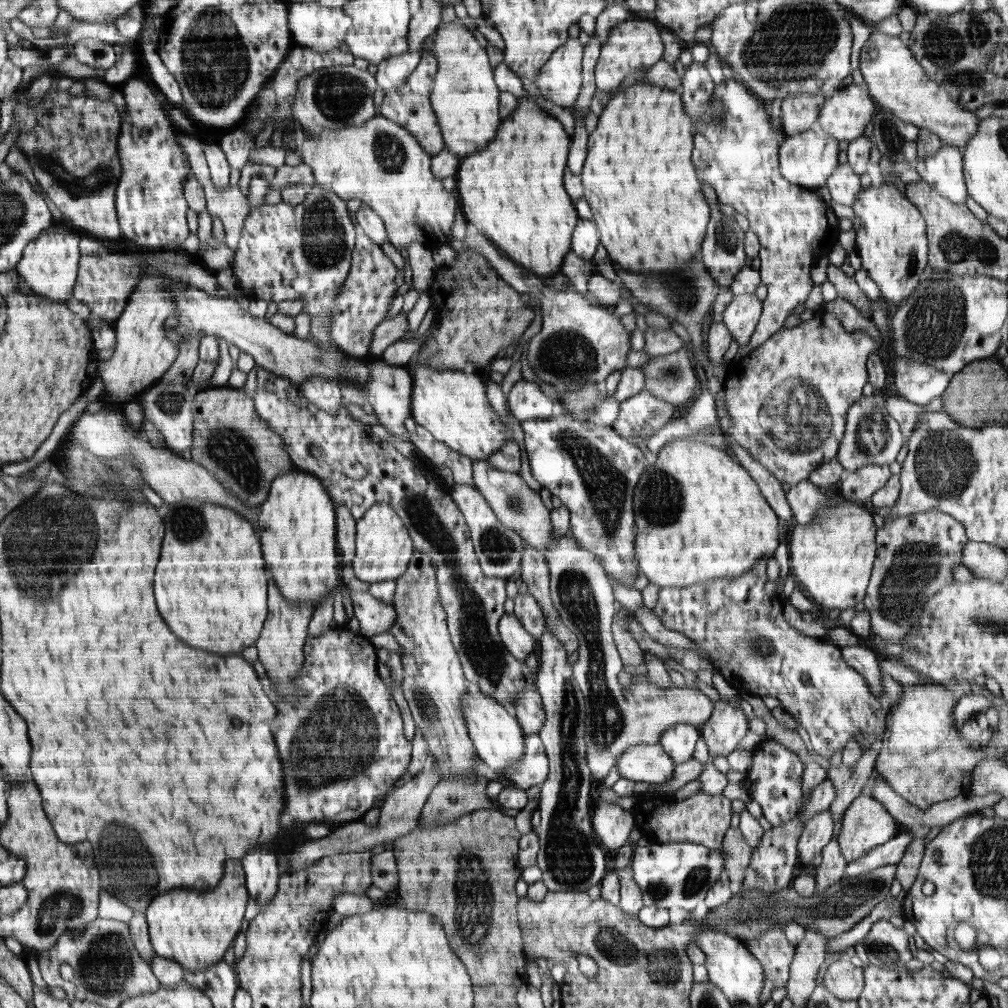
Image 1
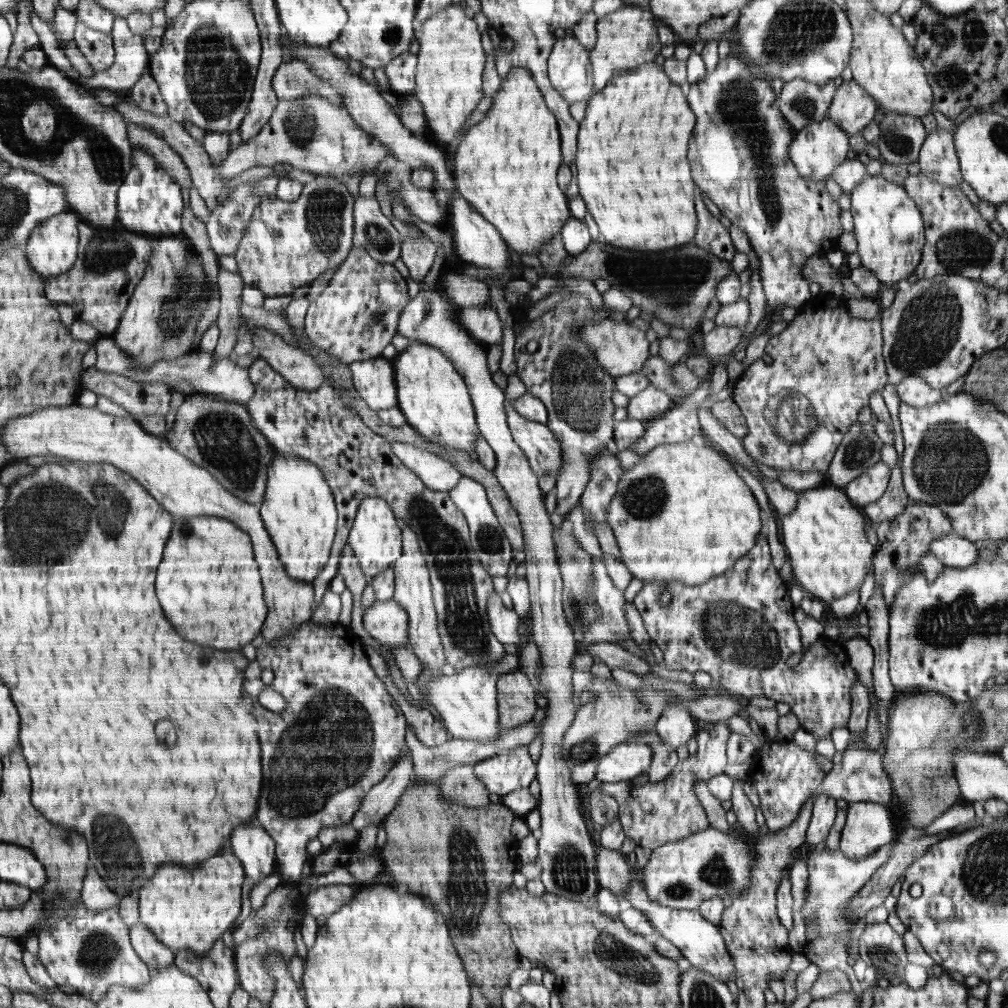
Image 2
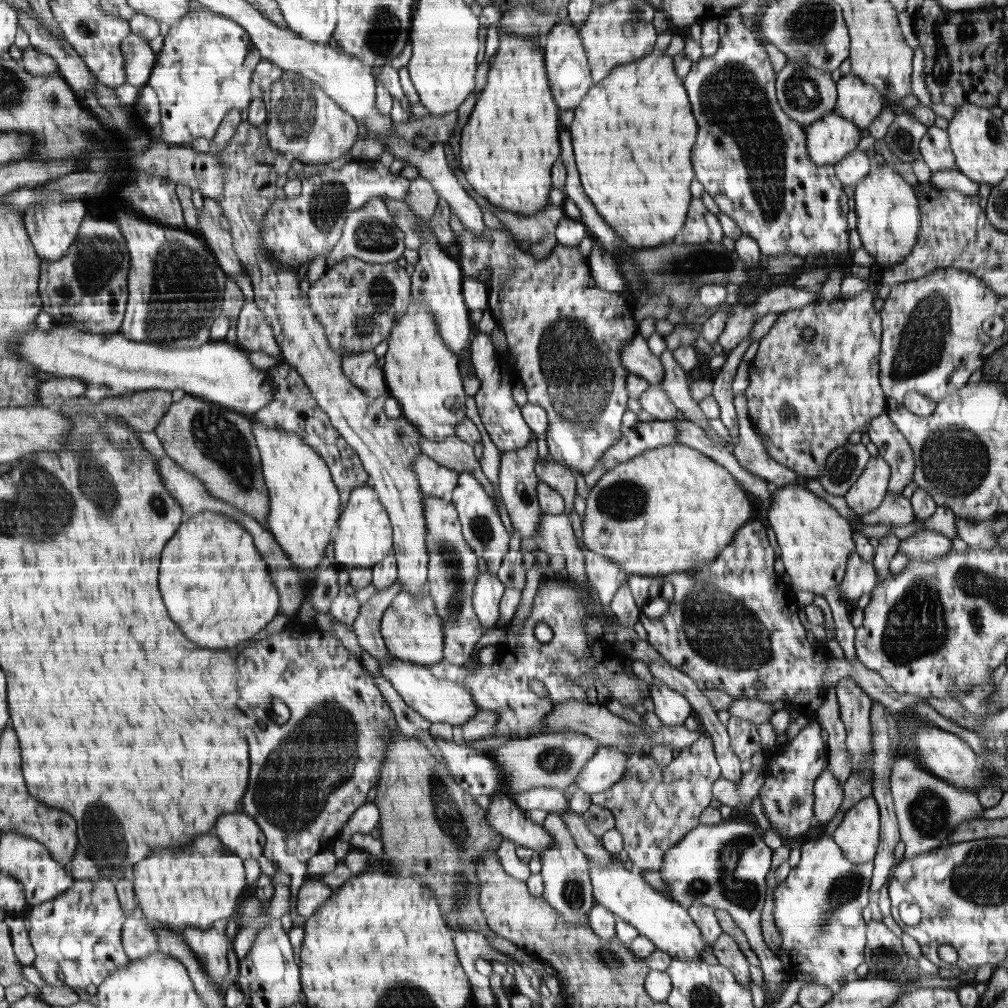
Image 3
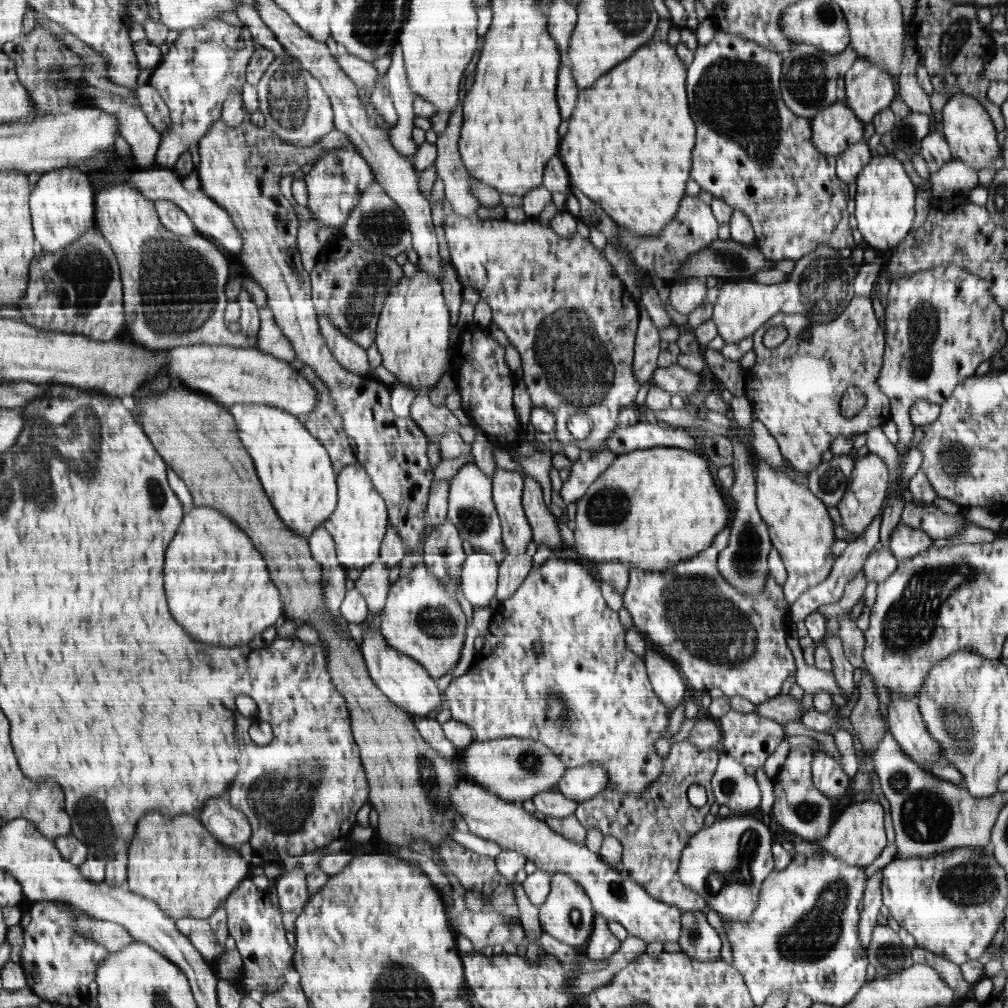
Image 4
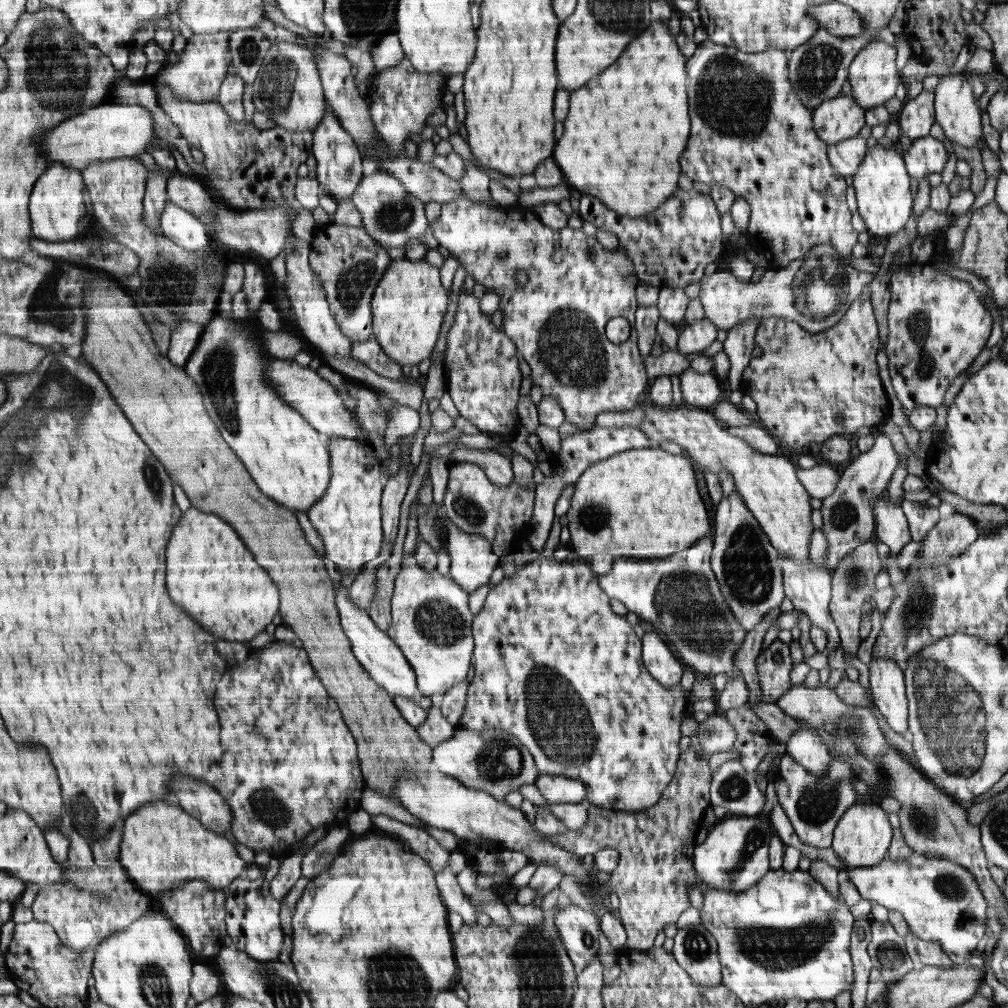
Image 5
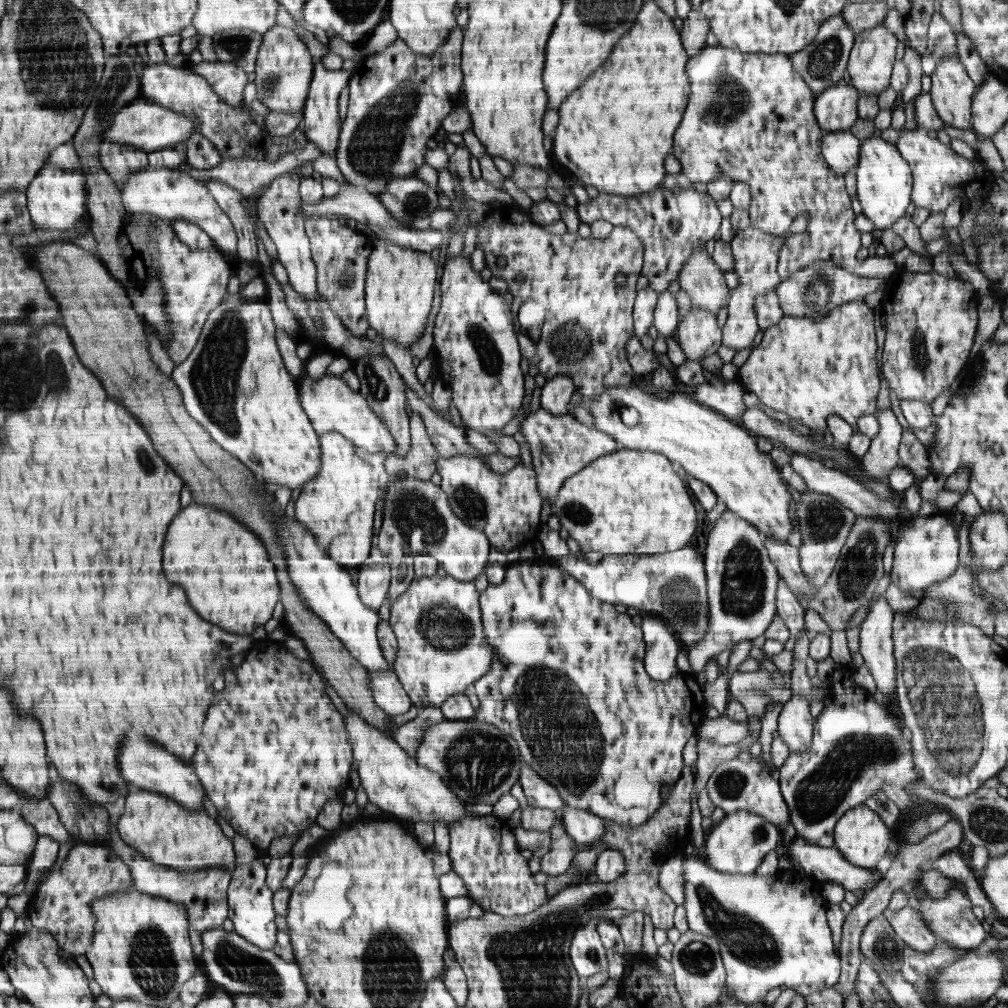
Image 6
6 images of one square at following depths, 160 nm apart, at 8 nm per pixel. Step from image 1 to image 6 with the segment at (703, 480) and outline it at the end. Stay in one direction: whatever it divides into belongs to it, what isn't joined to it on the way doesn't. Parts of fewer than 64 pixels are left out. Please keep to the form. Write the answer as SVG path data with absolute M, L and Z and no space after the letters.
M621 449L605 454L569 476L559 488L551 511L561 526L581 546L580 555L602 552L605 555L655 555L687 546L698 528L698 512L684 482L667 456L662 453Z

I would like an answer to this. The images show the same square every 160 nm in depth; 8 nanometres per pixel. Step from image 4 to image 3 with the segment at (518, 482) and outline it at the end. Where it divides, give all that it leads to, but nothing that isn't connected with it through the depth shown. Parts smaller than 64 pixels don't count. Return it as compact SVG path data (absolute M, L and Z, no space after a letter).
M514 528L512 535L509 537L509 552L502 559L500 568L496 572L502 584L505 584L506 589L517 588L520 592L523 591L527 579L527 571L522 559L522 541L522 535Z

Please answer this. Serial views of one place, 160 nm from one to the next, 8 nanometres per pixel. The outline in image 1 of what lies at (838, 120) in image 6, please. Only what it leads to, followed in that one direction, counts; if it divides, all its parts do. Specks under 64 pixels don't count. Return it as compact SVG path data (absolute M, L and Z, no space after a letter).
M817 127L807 131L785 136L779 145L779 168L782 178L786 178L792 185L818 189L824 187L830 175L839 166L839 140L832 138Z

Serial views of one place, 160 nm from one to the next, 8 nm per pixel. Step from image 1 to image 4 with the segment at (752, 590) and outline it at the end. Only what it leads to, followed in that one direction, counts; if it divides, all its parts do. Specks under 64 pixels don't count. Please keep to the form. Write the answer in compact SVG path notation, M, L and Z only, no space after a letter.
M728 527L716 536L706 552L701 552L692 556L692 558L684 559L682 562L672 565L664 571L649 571L648 569L641 568L629 569L629 583L623 594L623 606L630 612L630 616L633 618L634 628L645 637L645 640L647 640L648 637L650 644L654 646L654 648L673 661L678 670L686 676L688 684L691 684L692 688L696 691L708 691L712 687L718 687L724 692L725 696L730 698L740 696L750 701L753 705L760 705L761 703L766 703L778 697L781 694L780 691L782 690L784 682L791 676L796 676L796 659L794 659L786 642L788 634L786 628L792 623L791 607L790 604L787 604L785 601L783 587L774 581L774 577L772 577L771 574L767 578L765 587L758 594L742 594L738 592L737 588L734 588L733 585L721 575L721 571L717 567L717 558L729 543L729 534L730 531Z

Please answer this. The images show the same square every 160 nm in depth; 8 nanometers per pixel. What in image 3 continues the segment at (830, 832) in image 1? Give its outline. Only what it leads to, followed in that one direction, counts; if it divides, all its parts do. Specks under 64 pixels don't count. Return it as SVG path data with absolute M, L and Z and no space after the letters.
M828 764L822 770L814 784L814 823L815 826L828 824L834 817L838 808L841 808L843 801L843 788L840 788L840 782L830 774Z

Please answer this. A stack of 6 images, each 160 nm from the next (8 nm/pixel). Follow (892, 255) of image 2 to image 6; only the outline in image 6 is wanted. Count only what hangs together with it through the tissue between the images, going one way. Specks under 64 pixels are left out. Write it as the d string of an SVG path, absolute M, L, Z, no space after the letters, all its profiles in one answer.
M873 134L860 145L860 158L856 169L856 187L858 200L864 216L874 224L876 230L885 231L896 224L898 218L905 216L910 206L913 176L906 160L900 156L895 144L884 141Z

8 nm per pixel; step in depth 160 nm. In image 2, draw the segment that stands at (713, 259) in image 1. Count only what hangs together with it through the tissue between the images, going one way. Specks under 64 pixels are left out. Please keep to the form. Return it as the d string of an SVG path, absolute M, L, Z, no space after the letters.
M701 197L697 200L697 216L698 232L694 244L731 264L736 250L730 232L722 226L718 217L712 216Z

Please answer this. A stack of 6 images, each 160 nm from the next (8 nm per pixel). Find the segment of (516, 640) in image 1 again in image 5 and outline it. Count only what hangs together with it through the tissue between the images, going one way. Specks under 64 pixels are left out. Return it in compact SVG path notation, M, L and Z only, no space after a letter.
M416 498L411 504L411 510L416 511L417 529L421 540L426 541L436 553L445 546L450 556L449 575L453 576L453 579L466 589L466 592L471 593L480 586L488 585L492 572L500 565L499 556L493 552L490 540L485 539L481 534L467 533L458 528L446 514L445 508L437 503L432 502L428 506Z

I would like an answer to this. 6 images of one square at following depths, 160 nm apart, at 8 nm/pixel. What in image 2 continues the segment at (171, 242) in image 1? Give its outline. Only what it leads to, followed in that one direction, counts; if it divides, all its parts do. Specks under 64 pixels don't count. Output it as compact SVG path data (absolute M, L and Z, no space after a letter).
M134 146L130 164L133 164L133 167L130 168L126 184L122 184L122 192L119 192L118 196L118 220L121 221L123 229L148 239L181 237L184 198L180 184L156 163L150 153L146 153L139 146Z

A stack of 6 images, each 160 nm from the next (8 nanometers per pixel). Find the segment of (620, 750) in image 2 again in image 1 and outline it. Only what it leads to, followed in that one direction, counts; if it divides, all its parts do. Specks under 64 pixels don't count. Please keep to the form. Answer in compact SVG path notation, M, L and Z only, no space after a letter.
M658 742L628 747L617 760L620 777L636 782L662 785L673 777L675 763Z

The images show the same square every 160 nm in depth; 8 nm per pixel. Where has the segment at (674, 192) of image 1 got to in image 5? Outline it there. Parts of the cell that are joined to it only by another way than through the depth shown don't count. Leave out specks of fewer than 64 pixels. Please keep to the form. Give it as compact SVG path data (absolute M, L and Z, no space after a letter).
M654 21L634 44L626 47L622 60L614 68L606 68L602 76L594 76L586 88L576 89L569 98L569 114L564 132L557 141L553 160L565 175L565 180L578 196L598 198L618 216L640 218L648 216L674 196L682 175L680 156L689 139L691 122L686 96L686 57L676 46L668 23Z

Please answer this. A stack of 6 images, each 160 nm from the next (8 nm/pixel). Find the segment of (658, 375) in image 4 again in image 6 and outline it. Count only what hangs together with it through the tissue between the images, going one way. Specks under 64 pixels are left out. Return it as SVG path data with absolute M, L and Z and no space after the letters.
M707 382L696 386L694 396L697 396L698 403L709 406L725 417L739 422L747 409L746 404L742 401L744 393L744 388L738 383L735 386L727 385L724 390L718 390L718 386Z

